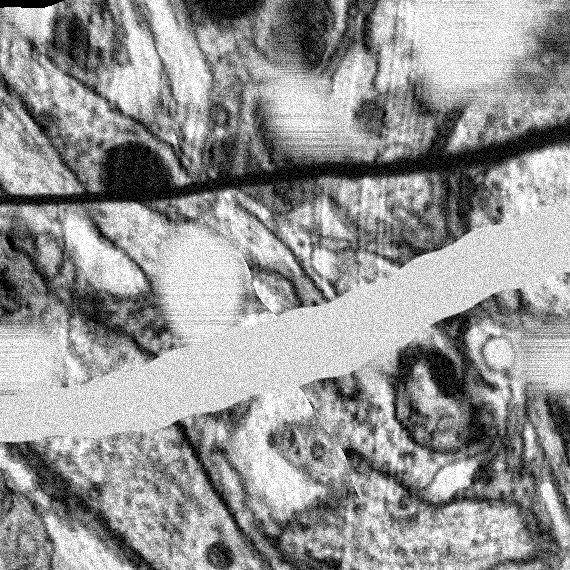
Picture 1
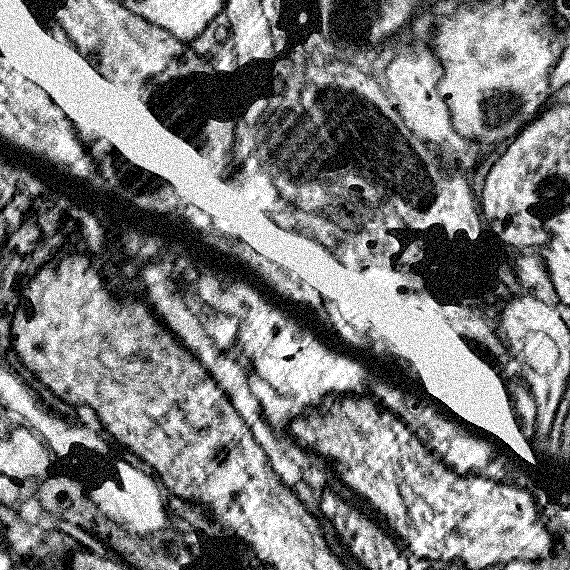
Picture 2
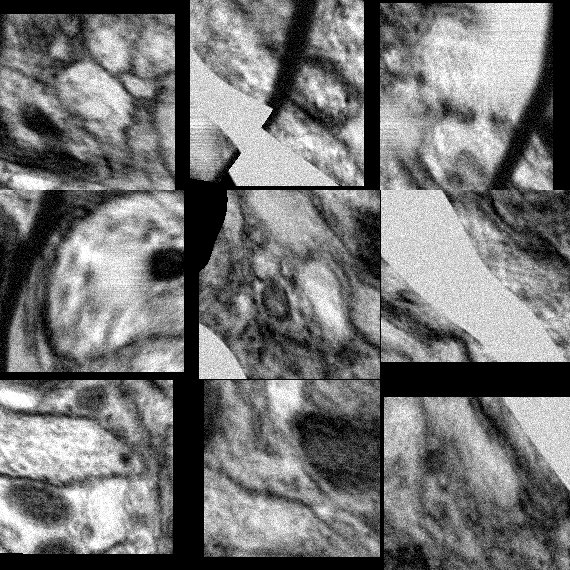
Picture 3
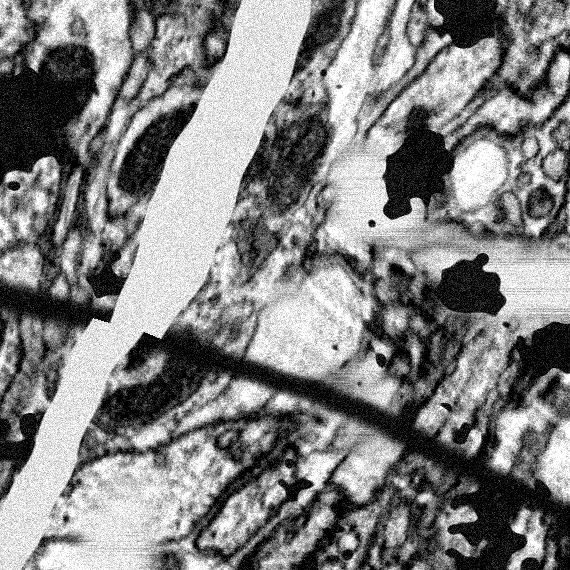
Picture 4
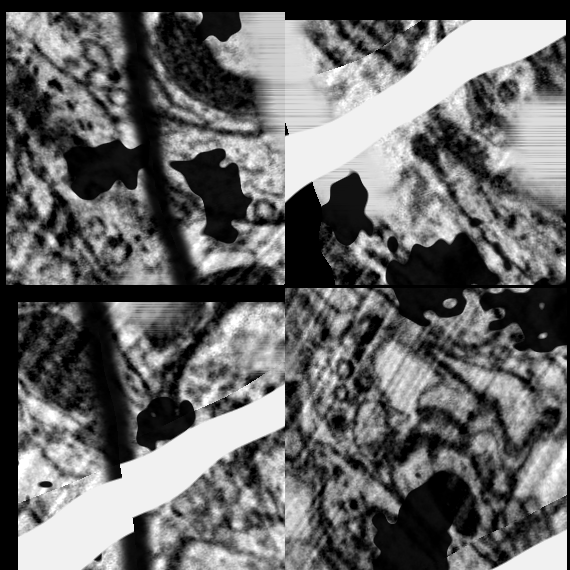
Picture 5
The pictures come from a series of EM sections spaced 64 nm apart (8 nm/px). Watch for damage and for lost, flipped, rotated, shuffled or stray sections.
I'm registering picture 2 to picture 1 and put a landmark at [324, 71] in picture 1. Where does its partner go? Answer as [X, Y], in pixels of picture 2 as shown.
[377, 58]

